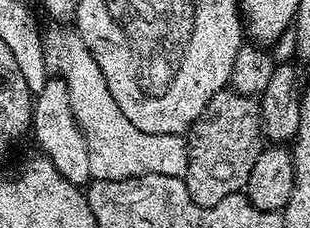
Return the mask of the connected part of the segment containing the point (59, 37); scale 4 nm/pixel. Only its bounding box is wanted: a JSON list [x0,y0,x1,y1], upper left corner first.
[42,25,189,180]

